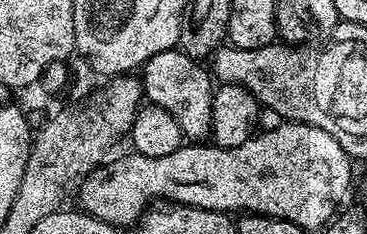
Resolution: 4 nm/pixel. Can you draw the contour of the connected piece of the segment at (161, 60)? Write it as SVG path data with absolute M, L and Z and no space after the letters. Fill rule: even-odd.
M173 49L150 57L142 68L142 91L147 102L153 107L166 109L166 113L178 121L178 129L182 129L188 141L204 141L212 133L214 79L205 68L204 72L200 67L203 66L185 51Z

